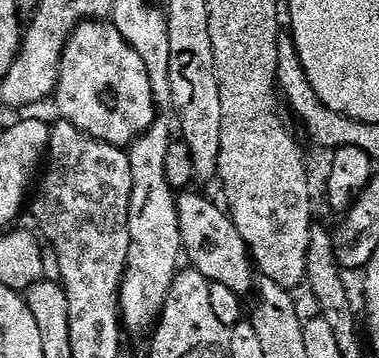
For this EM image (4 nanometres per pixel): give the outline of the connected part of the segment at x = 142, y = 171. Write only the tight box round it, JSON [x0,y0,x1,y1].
[119,116,183,334]

